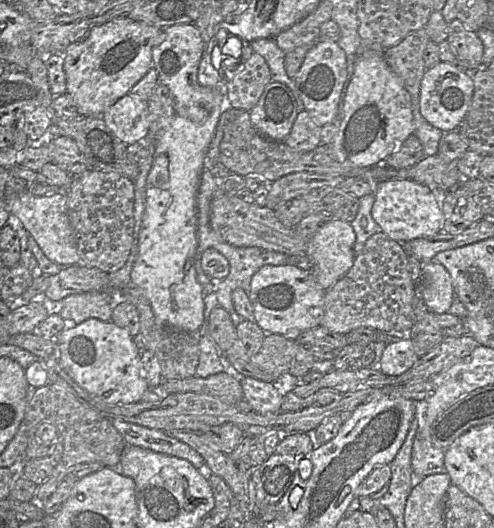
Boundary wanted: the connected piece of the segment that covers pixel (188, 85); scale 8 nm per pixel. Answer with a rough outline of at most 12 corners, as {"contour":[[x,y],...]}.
{"contour":[[194,23],[165,28],[152,50],[176,114],[201,123],[220,89],[198,82],[204,51]]}

